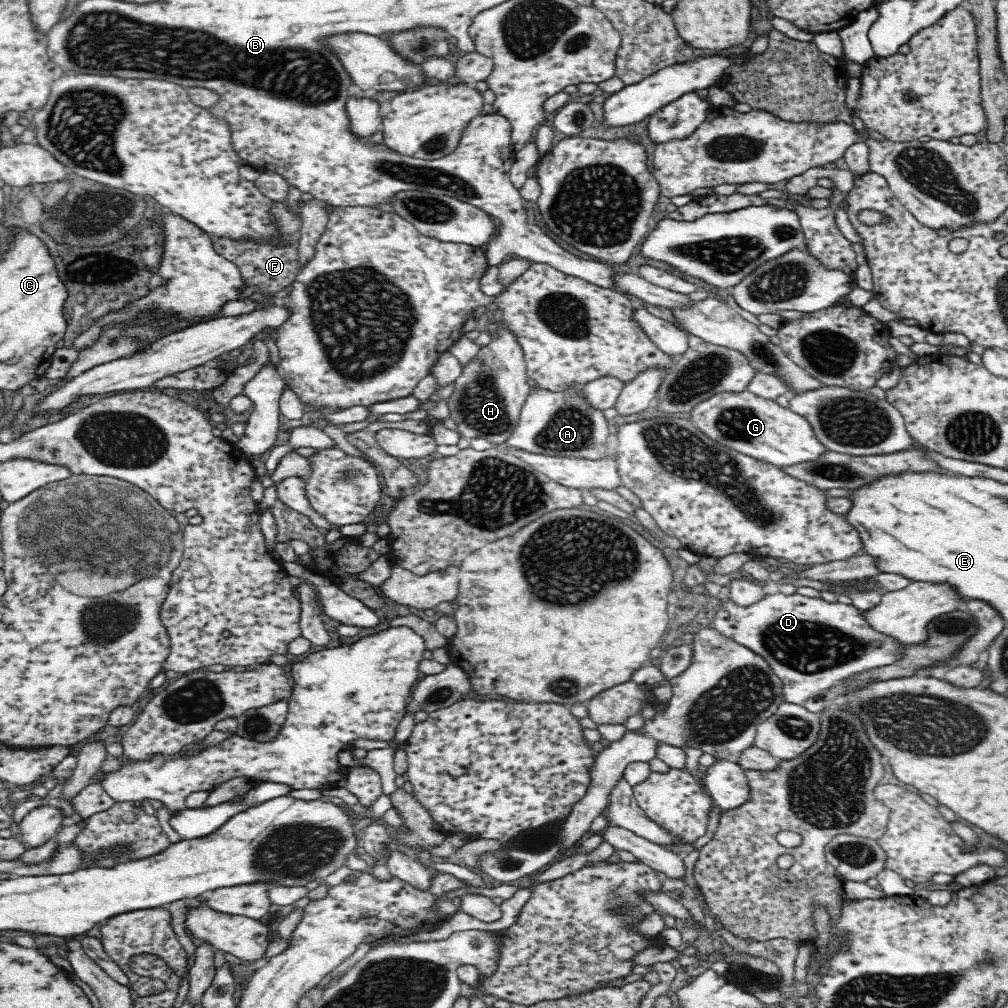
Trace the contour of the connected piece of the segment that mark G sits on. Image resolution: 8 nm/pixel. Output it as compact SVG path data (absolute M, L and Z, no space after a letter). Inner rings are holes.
M747 389L718 392L704 402L698 402L685 417L712 440L777 467L814 460L827 450L814 435L808 419Z

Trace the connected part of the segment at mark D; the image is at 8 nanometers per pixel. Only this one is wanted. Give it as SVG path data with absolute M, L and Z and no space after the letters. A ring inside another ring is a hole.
M771 589L770 593L760 600L755 599L750 606L740 606L731 598L724 600L714 614L714 621L710 626L760 655L782 681L785 701L800 705L810 698L819 698L826 688L834 686L842 678L896 662L902 648L900 641L872 629L862 617L861 610L852 604L828 602L821 597L806 597L798 593L786 595Z

